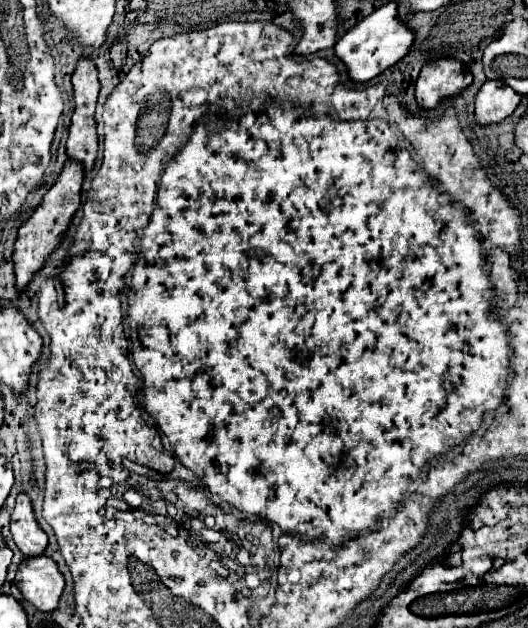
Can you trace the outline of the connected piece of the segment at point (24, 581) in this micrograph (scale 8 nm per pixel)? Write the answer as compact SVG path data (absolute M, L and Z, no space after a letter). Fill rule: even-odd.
M46 555L26 557L18 565L16 587L40 611L54 611L64 589L64 577L54 559Z

